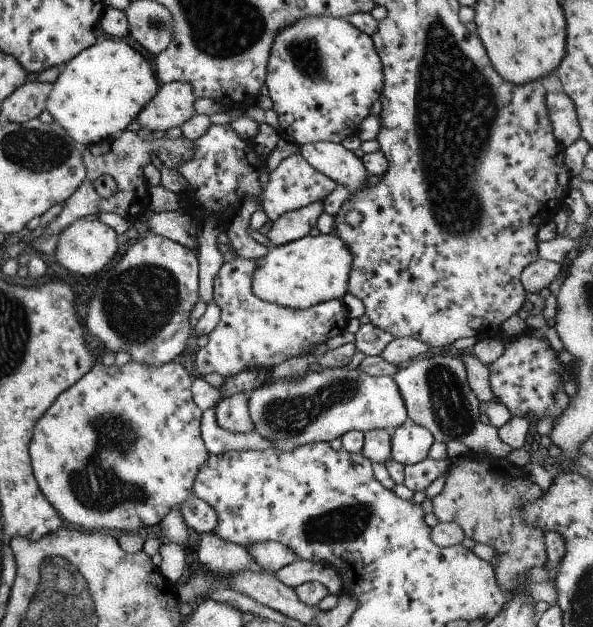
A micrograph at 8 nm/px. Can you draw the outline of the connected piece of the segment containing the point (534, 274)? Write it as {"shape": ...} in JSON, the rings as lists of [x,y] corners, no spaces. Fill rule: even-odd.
{"shape":[[[539,258],[521,274],[521,283],[528,296],[545,294],[556,276],[565,270],[565,264]]]}

